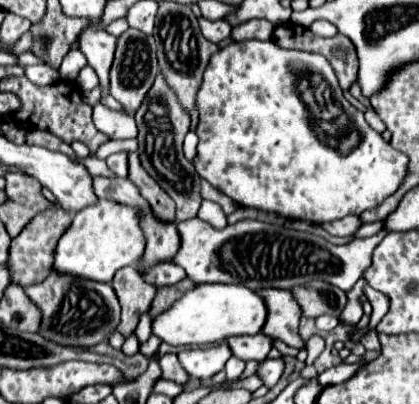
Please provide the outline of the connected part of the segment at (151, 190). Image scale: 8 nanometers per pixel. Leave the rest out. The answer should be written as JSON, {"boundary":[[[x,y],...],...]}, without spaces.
{"boundary":[[[136,152],[128,154],[128,164],[130,164],[128,178],[138,186],[144,200],[148,200],[148,204],[152,208],[152,214],[160,222],[174,222],[176,220],[174,218],[174,200],[156,184],[156,180],[152,180],[148,176],[148,172],[142,168]]]}

